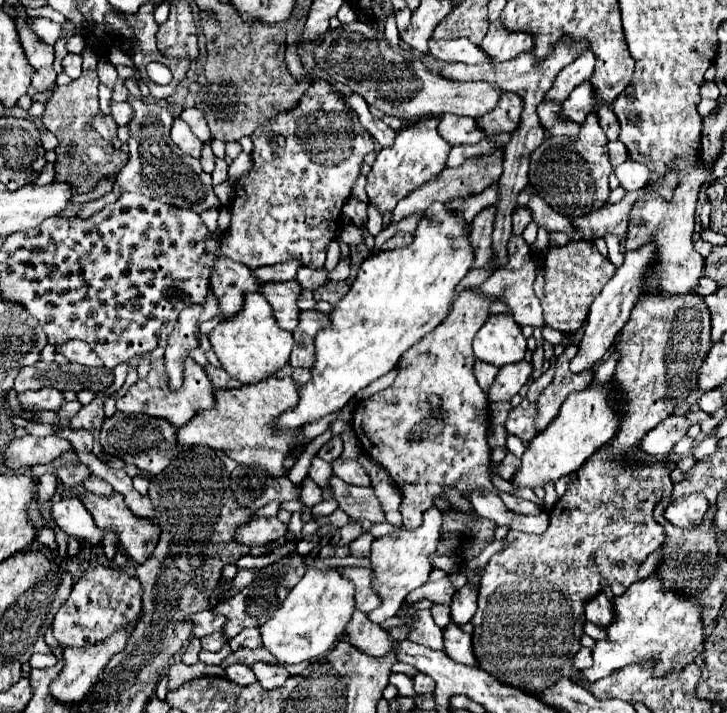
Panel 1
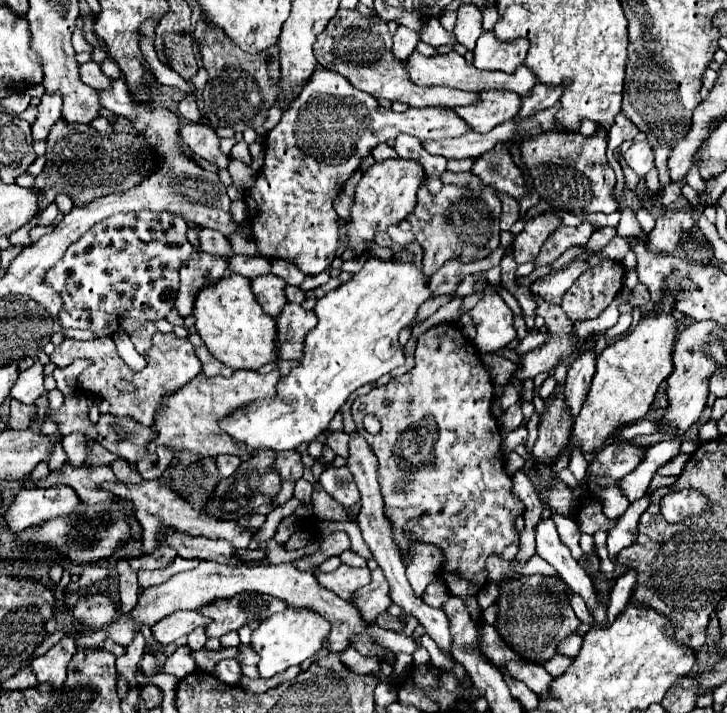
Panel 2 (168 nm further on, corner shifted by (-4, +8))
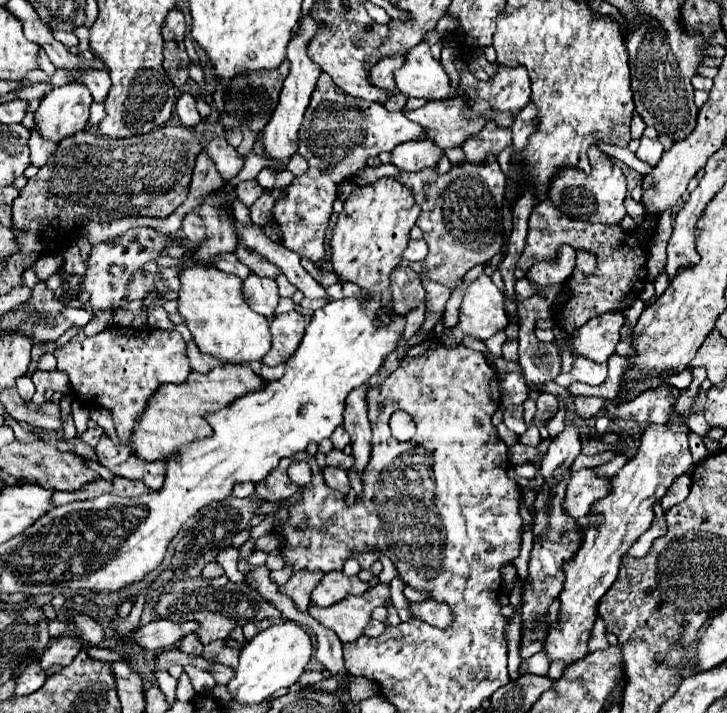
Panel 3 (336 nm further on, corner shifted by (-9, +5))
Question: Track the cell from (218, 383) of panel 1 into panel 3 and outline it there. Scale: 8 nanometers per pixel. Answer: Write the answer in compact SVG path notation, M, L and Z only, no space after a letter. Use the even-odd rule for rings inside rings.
M193 341L187 343L187 357L189 357L191 369L193 369L193 371L199 371L199 373L209 373L213 367L223 365L221 359L211 357L211 355L207 355L207 353L201 353Z

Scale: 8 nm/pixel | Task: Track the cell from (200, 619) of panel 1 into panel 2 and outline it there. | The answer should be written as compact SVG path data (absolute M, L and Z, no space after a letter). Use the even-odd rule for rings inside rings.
M178 610L178 612L172 612L170 616L162 618L160 622L156 622L152 626L152 634L154 634L156 642L166 646L182 636L188 636L198 626L208 626L210 622L212 620L202 616L198 610Z

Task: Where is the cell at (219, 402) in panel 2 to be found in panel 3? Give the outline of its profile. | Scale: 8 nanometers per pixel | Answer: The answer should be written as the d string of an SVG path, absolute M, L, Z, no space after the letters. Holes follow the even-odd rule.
M221 365L211 369L209 373L191 371L187 381L181 385L159 385L159 389L147 399L145 411L135 421L135 429L131 435L133 451L143 461L167 461L175 455L179 445L187 441L195 441L211 435L211 427L203 419L205 413L213 413L217 409L227 407L237 397L251 393L263 387L263 379L255 375L247 365Z

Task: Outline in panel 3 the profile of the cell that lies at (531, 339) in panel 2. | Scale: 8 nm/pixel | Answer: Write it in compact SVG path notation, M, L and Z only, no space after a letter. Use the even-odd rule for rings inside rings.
M507 340L502 347L502 357L508 361L518 362L519 348L518 340Z

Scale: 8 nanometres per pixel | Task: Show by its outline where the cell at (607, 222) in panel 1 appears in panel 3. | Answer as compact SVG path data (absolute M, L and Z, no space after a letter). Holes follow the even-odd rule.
M563 245L559 251L559 261L555 265L545 261L535 263L527 273L527 279L541 293L551 285L561 285L563 281L567 281L571 271L573 271L573 249L569 245Z

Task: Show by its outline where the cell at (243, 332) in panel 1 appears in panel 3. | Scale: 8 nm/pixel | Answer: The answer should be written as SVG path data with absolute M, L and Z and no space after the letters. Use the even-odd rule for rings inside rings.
M193 265L179 271L179 299L177 311L183 317L193 341L203 353L219 357L223 363L261 361L271 345L269 323L263 315L245 305L241 293L241 279L231 273L223 273L211 265Z

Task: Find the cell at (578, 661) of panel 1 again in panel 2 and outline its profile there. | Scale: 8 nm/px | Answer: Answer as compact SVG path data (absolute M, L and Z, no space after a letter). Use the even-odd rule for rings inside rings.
M556 654L550 662L546 662L546 670L554 676L560 676L564 674L570 666L574 664L574 658L572 656L562 656L562 654Z

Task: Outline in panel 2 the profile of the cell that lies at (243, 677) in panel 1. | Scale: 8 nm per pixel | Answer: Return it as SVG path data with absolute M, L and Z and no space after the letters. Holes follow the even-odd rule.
M222 660L222 662L218 662L216 668L214 668L214 676L218 680L226 682L226 684L238 684L240 676L242 676L238 660Z

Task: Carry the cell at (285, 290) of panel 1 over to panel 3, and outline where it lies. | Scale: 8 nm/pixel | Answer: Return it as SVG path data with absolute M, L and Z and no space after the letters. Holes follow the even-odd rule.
M249 275L243 281L243 295L247 305L259 313L269 317L279 303L279 293L277 293L277 283L273 279L267 277L259 277L259 275Z

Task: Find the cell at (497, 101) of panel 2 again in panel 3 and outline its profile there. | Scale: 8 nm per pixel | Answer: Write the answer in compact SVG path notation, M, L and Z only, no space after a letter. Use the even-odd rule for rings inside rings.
M453 97L453 99L443 99L443 101L429 101L425 107L405 113L405 117L407 117L409 121L421 125L421 129L425 131L425 137L427 137L429 141L433 141L433 143L435 143L437 147L441 147L441 149L461 147L467 137L475 135L475 133L483 127L485 119L493 119L493 121L497 121L497 123L503 125L503 127L511 127L511 123L513 123L509 111L507 111L507 113L487 111L485 115L481 115L481 117L477 117L477 119L473 119L473 121L467 121L467 119L463 117L463 109L465 109L465 107L469 107L469 103L467 103L465 97Z

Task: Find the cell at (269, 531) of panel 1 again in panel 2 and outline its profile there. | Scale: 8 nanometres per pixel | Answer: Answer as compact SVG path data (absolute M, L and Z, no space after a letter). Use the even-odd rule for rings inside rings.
M158 478L158 480L150 480L150 482L146 480L146 482L142 482L142 484L124 484L124 482L120 482L120 484L108 484L106 490L110 490L110 492L114 492L118 498L128 500L128 502L134 504L134 508L136 508L136 518L138 518L140 526L144 528L144 530L142 530L144 552L154 552L154 550L156 550L156 546L158 546L158 544L156 544L156 532L158 532L160 524L172 526L172 528L176 528L176 530L180 530L180 532L188 532L188 534L194 534L194 536L202 534L202 536L208 536L208 538L212 538L212 540L222 538L222 540L228 540L234 548L238 549L248 549L249 542L255 535L254 532L250 532L248 528L240 526L240 524L234 522L234 520L226 520L226 522L224 522L224 520L214 518L214 516L210 516L210 514L196 512L190 504L182 502L160 478Z

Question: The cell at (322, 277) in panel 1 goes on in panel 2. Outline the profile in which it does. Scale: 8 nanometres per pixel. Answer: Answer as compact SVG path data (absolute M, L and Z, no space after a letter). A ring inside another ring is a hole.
M272 260L272 274L280 276L282 280L286 280L288 284L300 286L306 278L306 274L302 274L302 270L298 270L298 266L290 264L290 262L282 262L282 260Z

